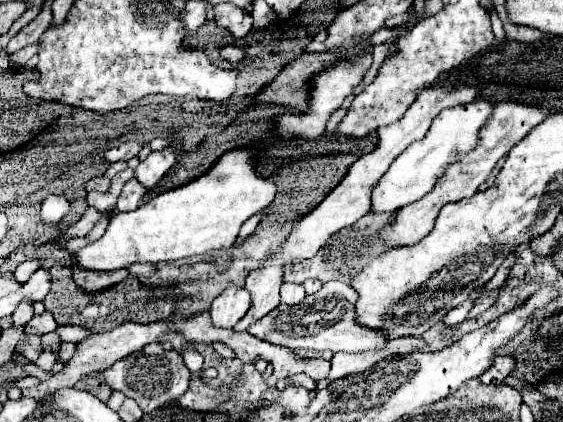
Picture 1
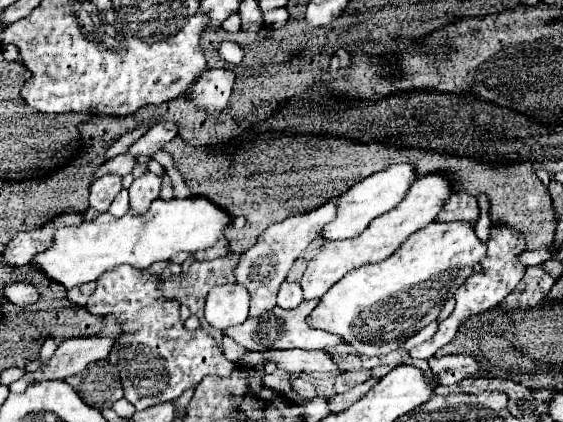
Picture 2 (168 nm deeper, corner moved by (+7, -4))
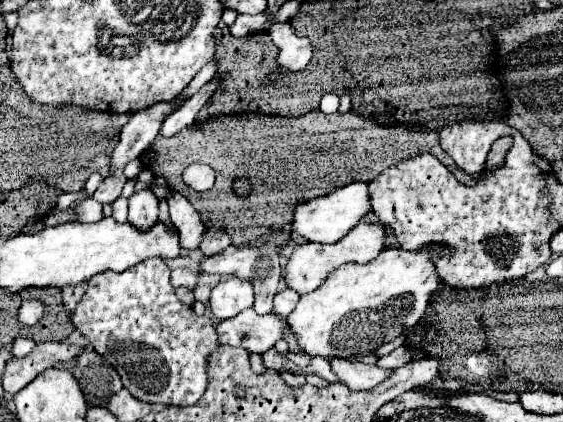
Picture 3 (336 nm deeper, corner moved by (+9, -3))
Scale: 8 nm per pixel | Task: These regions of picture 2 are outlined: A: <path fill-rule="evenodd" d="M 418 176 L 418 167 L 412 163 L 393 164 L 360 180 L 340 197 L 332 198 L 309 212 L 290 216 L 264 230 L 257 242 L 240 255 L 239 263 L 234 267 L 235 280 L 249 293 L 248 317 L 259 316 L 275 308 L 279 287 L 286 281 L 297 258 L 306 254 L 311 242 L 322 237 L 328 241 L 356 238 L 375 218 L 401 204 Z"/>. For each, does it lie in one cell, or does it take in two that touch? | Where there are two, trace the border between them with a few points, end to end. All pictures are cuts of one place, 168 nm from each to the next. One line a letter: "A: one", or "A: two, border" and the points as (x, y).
A: two, border (340, 197), (337, 202), (336, 215), (321, 229), (322, 236)

